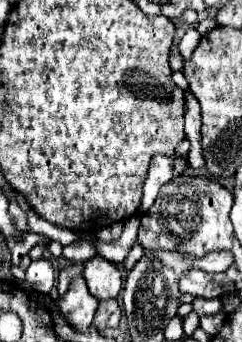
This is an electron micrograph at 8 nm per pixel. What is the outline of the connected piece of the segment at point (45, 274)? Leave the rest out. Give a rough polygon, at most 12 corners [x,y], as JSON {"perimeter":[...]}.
{"perimeter":[[47,259],[33,261],[25,281],[39,293],[49,293],[55,273]]}

